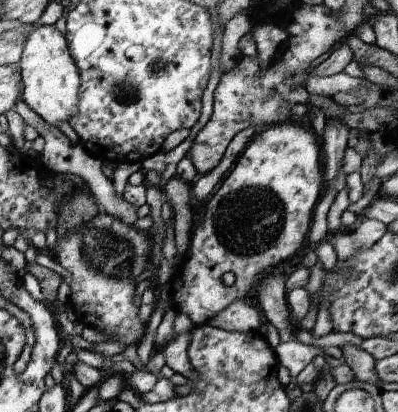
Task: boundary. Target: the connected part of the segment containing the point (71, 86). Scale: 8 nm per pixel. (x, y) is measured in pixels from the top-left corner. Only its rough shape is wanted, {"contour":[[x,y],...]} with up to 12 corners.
{"contour":[[51,24],[18,65],[24,102],[51,125],[78,114],[79,68]]}

